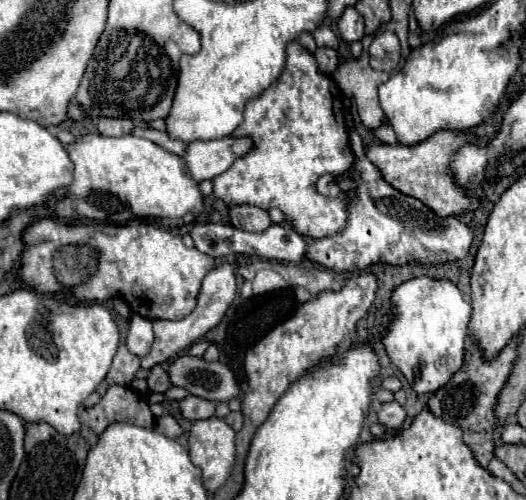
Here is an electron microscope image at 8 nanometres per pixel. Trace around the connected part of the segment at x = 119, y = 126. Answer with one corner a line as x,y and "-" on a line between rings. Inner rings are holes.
99,119
97,129
101,135
107,137
121,137
135,129
135,123
131,119

